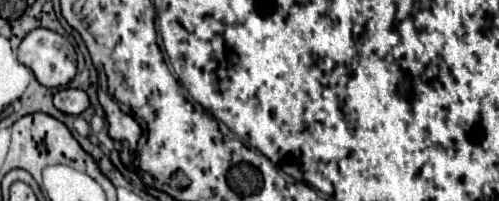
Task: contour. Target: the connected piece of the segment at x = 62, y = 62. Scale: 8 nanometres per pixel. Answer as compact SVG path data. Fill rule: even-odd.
M35 28L25 36L19 46L19 62L31 68L47 88L67 86L77 72L77 56L69 40L47 28Z

